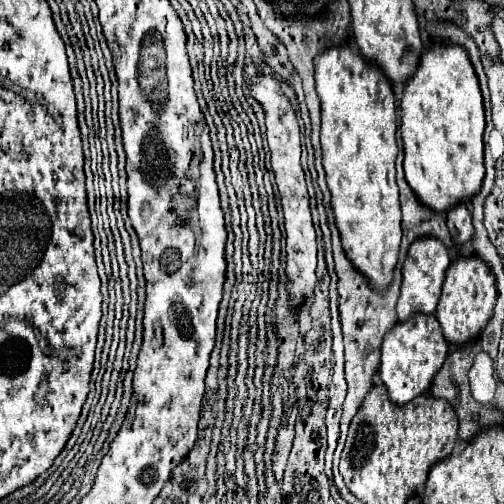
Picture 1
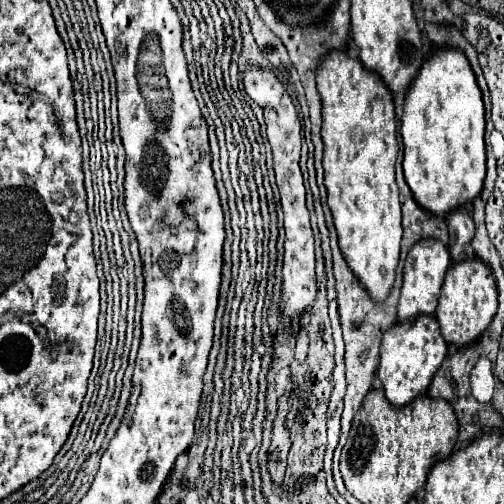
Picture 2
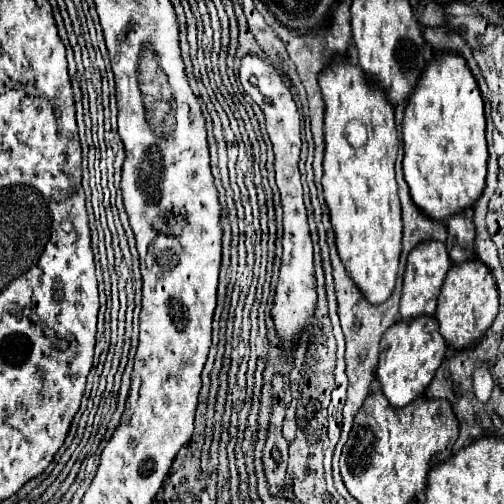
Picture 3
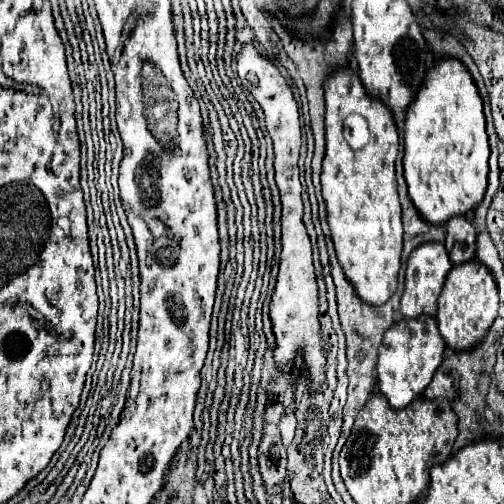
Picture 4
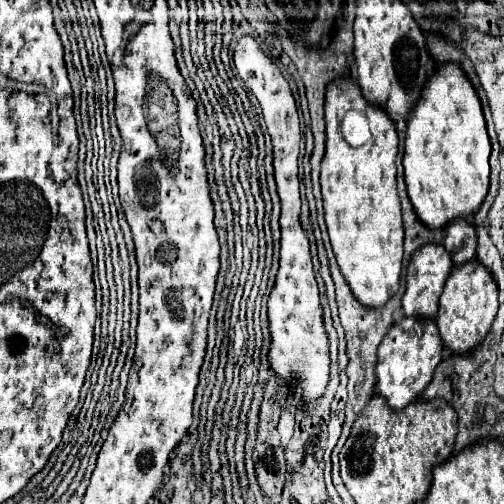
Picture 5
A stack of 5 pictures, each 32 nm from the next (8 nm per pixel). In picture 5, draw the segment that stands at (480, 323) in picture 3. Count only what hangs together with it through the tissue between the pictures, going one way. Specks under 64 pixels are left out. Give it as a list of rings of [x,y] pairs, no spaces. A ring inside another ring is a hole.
[[[470,260],[462,266],[456,266],[444,284],[440,296],[440,310],[436,314],[436,324],[444,344],[454,354],[466,354],[474,350],[484,336],[490,332],[490,326],[498,312],[498,288],[492,274],[478,262]]]

